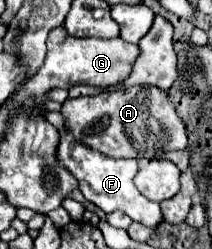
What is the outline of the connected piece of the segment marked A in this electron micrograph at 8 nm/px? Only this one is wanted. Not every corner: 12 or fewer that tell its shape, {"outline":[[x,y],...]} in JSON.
{"outline":[[154,85],[68,99],[66,129],[114,159],[188,145]]}

